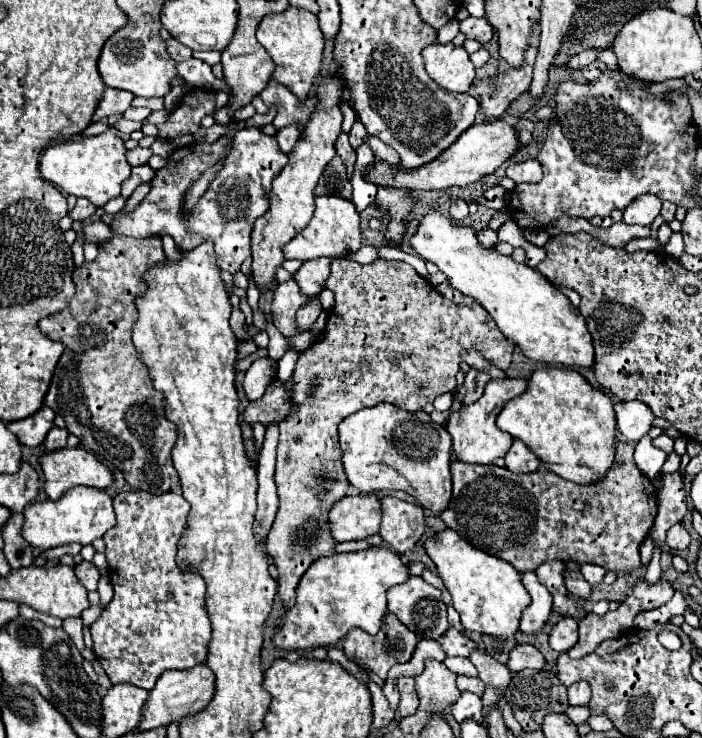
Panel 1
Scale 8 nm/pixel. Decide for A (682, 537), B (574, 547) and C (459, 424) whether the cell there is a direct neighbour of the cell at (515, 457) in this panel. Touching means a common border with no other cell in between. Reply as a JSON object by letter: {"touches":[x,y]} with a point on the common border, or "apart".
{"A":"apart","B":{"touches":[521,473]},"C":{"touches":[509,449]}}

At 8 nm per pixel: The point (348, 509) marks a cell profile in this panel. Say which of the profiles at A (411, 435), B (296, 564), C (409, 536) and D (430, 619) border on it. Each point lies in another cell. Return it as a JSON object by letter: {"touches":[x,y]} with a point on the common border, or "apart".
{"A":{"touches":[363,493]},"B":{"touches":[328,516]},"C":{"touches":[380,516]},"D":"apart"}

